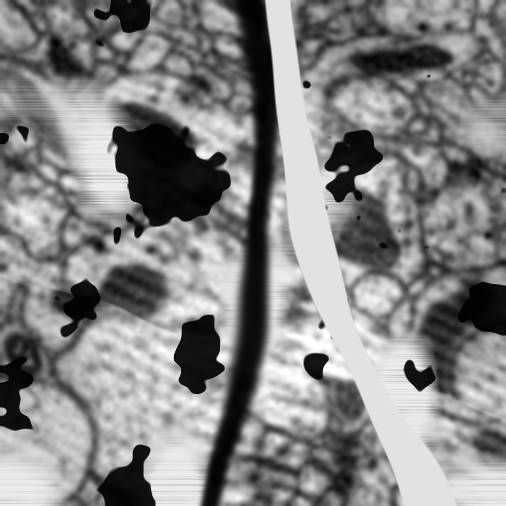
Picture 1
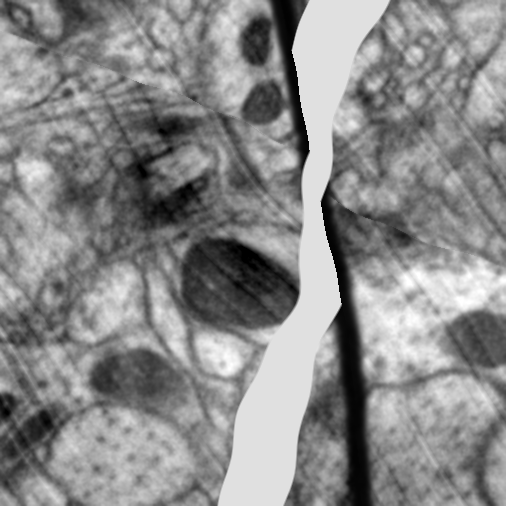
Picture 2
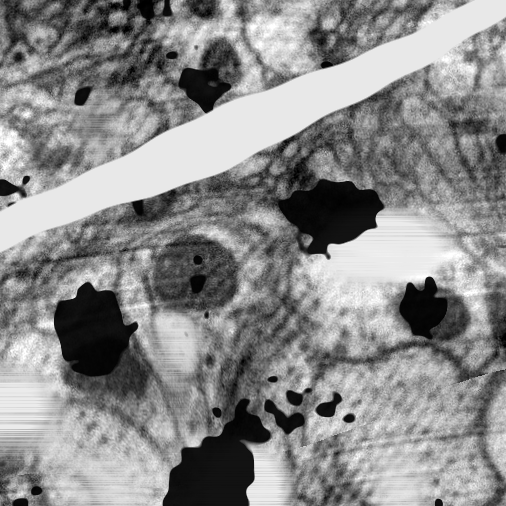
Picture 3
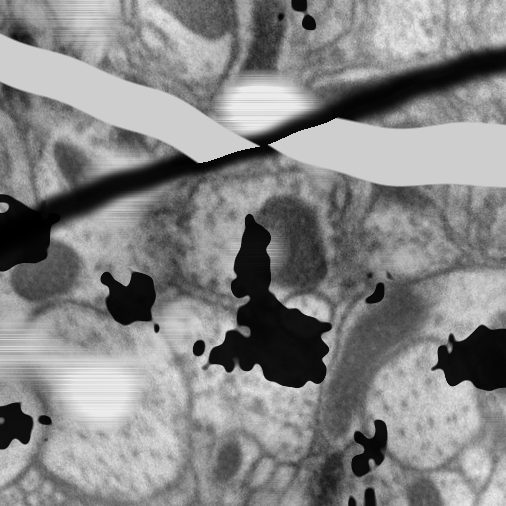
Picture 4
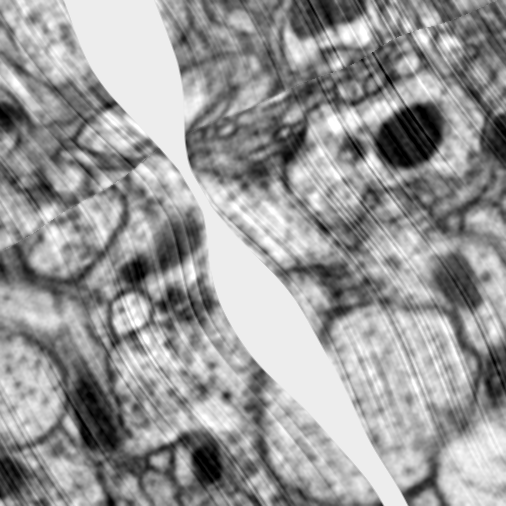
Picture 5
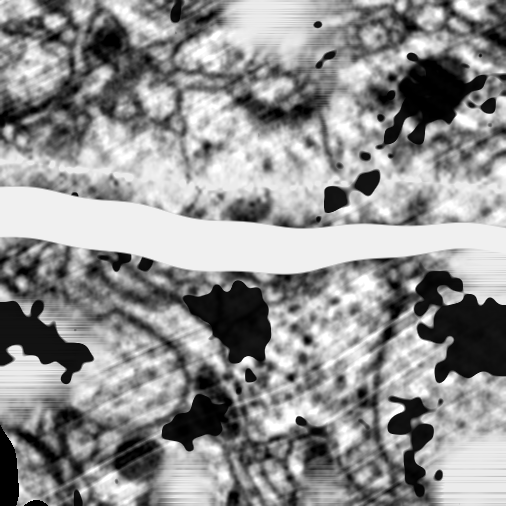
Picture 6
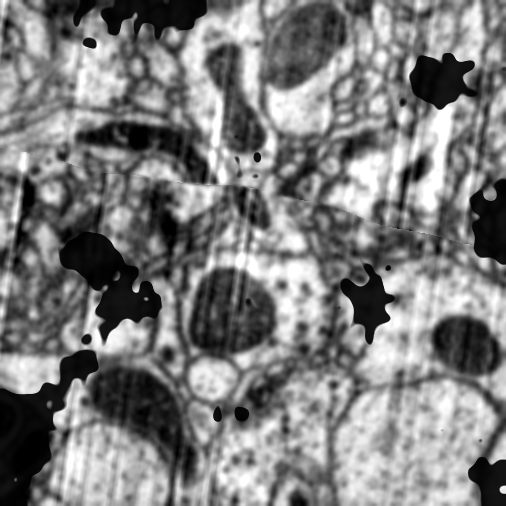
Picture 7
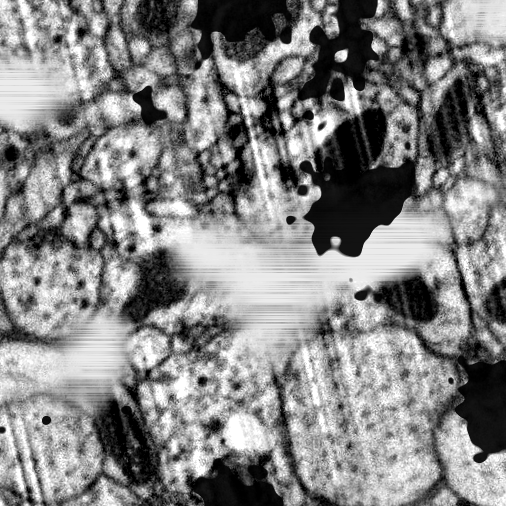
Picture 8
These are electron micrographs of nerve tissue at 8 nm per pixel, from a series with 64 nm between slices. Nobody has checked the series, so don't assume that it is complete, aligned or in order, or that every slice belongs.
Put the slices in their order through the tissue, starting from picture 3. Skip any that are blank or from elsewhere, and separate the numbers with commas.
3, 2, 7, 4, 1, 8, 5, 6

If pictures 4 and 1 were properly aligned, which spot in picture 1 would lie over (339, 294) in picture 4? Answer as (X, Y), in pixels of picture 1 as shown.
(411, 274)

